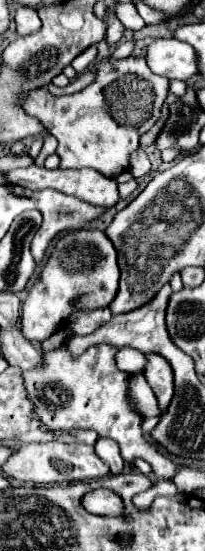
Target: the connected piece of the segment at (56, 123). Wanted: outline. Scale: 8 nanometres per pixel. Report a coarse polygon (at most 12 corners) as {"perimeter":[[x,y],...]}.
{"perimeter":[[145,58],[19,104],[57,138],[61,170],[127,170],[169,80]]}

